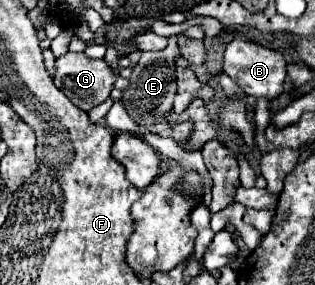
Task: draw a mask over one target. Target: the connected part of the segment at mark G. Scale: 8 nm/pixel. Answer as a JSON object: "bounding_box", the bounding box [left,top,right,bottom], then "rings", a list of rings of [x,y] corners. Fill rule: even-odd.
{"bounding_box":[56,52,116,112],"rings":[[[68,52],[56,60],[56,86],[84,112],[110,96],[116,78],[116,72],[102,58],[88,58],[84,52]]]}

